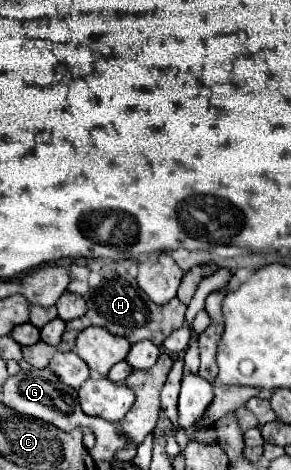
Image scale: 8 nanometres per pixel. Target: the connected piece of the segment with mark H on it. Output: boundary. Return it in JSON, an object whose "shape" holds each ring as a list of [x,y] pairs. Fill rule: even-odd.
{"shape":[[[115,273],[109,279],[103,279],[103,285],[97,287],[89,297],[95,297],[95,299],[89,301],[87,313],[81,319],[73,319],[73,321],[67,323],[65,333],[63,333],[59,345],[47,345],[45,341],[37,341],[35,345],[21,349],[23,351],[23,359],[27,363],[31,363],[33,367],[39,367],[39,369],[47,367],[49,359],[53,357],[55,351],[71,351],[75,347],[75,339],[77,339],[79,331],[83,331],[87,325],[105,327],[113,335],[127,337],[129,343],[137,343],[137,341],[149,339],[155,345],[161,345],[171,335],[171,331],[179,329],[185,323],[185,309],[187,307],[179,299],[171,299],[163,307],[151,303],[151,299],[139,289],[137,281],[129,273],[121,273],[121,275]]]}

